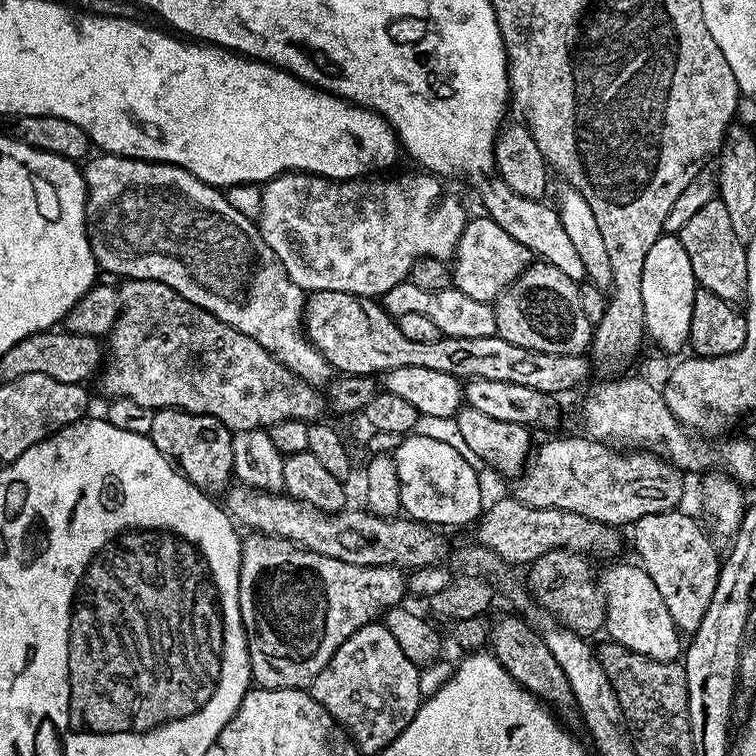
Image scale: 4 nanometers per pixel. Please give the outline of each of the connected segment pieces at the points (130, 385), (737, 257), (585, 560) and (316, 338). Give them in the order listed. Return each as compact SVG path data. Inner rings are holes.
M125 279L119 285L120 290L120 313L116 319L116 325L112 327L112 331L106 336L106 363L103 365L102 371L99 373L100 388L105 392L105 397L115 398L134 398L134 402L142 402L142 406L153 410L162 408L181 408L183 412L193 412L194 414L202 414L203 416L213 416L218 418L232 432L241 432L242 430L254 430L255 428L269 429L273 424L282 422L283 420L302 420L312 422L317 419L316 416L324 408L324 400L319 396L317 389L313 385L307 384L305 380L300 380L293 374L286 365L279 364L276 359L271 356L262 346L258 346L258 342L254 342L254 338L250 338L246 334L242 334L238 330L234 330L230 326L226 326L226 322L222 322L214 314L210 314L206 310L202 310L202 306L198 306L194 302L190 302L186 298L182 298L182 294L175 292L170 286L166 286L162 282L154 282L153 280L129 280Z
M718 198L712 199L684 226L678 237L685 247L693 276L703 291L718 294L718 298L740 302L746 290L746 244L734 234L734 225L730 223L730 214L726 214L726 206Z
M559 548L550 550L550 554L542 554L542 558L535 560L527 569L527 591L531 599L556 617L563 627L585 638L592 638L596 631L604 628L604 597L600 595L598 576L595 571L592 573L591 563L593 561L587 555Z
M342 290L307 293L304 301L304 332L333 369L345 376L375 377L402 366L426 366L426 370L459 376L464 382L478 378L515 382L518 386L530 386L556 398L559 392L578 387L588 376L588 364L590 368L587 355L526 350L526 346L514 346L514 342L506 342L506 338L498 335L482 338L441 335L434 342L414 342L402 335L396 318L385 310L379 299L346 294Z

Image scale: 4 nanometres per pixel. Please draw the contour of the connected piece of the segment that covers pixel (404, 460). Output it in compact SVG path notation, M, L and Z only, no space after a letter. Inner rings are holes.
M405 435L394 451L400 479L401 509L411 519L433 526L464 524L472 519L475 521L481 515L482 503L480 480L472 469L473 461L455 443L447 444L436 436L416 435Z

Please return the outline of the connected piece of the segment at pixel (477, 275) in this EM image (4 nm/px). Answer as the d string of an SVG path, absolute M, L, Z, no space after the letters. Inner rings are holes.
M488 214L469 219L462 230L462 238L456 247L456 255L451 261L453 285L467 297L477 302L492 302L509 288L534 262L530 249L522 246L522 242L514 242L510 234L506 234L503 223Z

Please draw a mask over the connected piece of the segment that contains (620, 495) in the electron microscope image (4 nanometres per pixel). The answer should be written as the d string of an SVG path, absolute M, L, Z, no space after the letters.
M584 436L548 440L541 448L539 445L515 481L515 499L531 508L566 510L617 526L631 526L646 514L667 512L679 505L676 503L684 496L685 479L681 469L654 452L613 450Z

